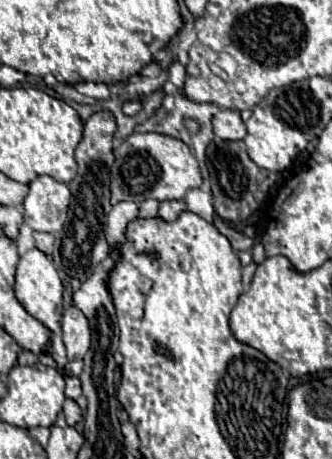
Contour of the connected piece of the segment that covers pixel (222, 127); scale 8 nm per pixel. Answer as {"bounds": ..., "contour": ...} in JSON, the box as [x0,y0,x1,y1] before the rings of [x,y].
{"bounds":[213,109,247,141],"contour":[[[221,109],[213,117],[213,133],[225,141],[241,141],[247,135],[239,113],[231,109]]]}

